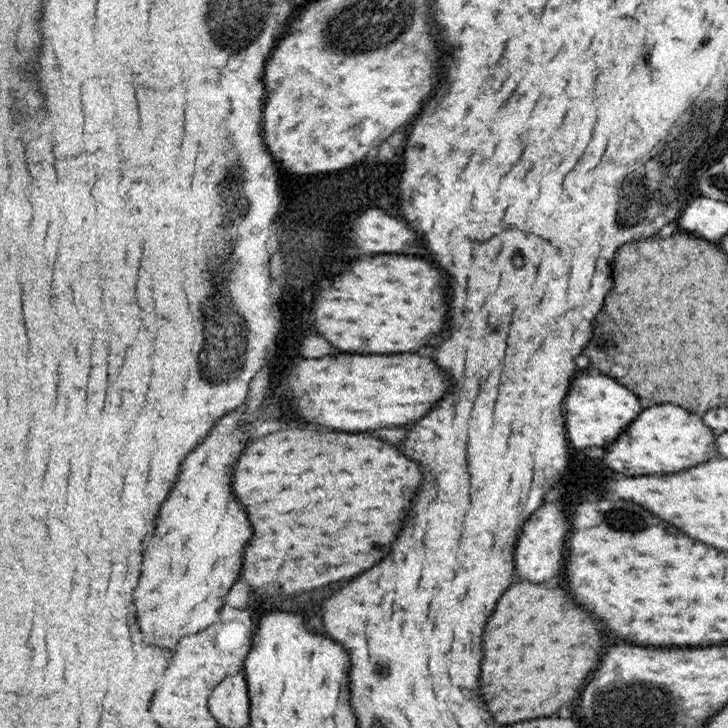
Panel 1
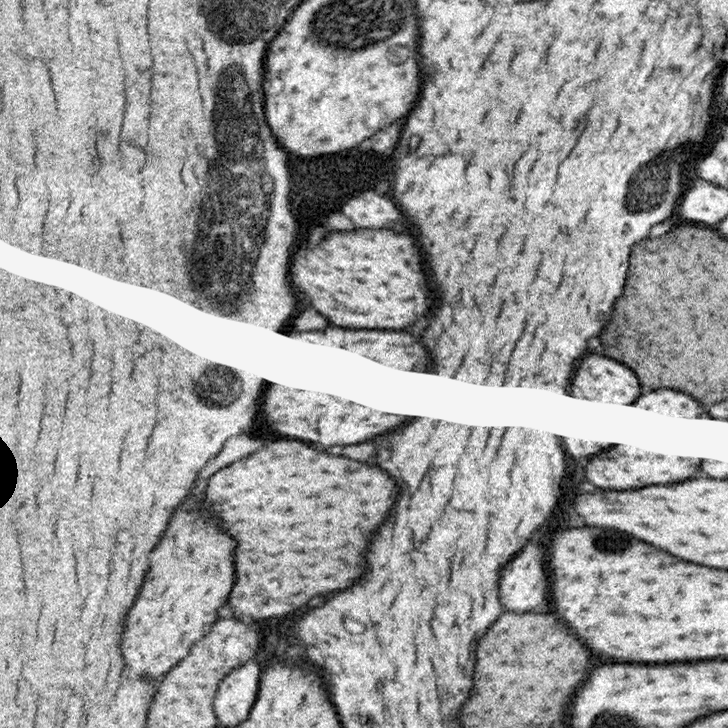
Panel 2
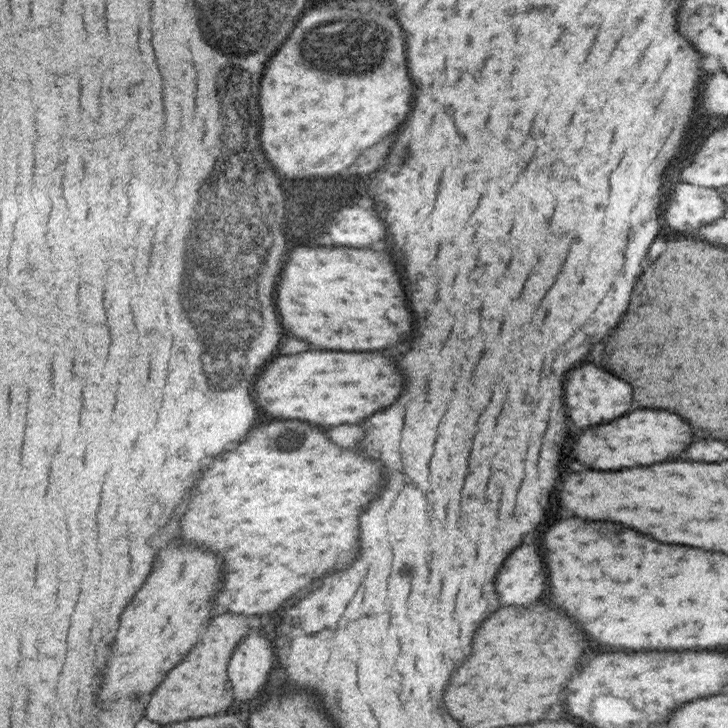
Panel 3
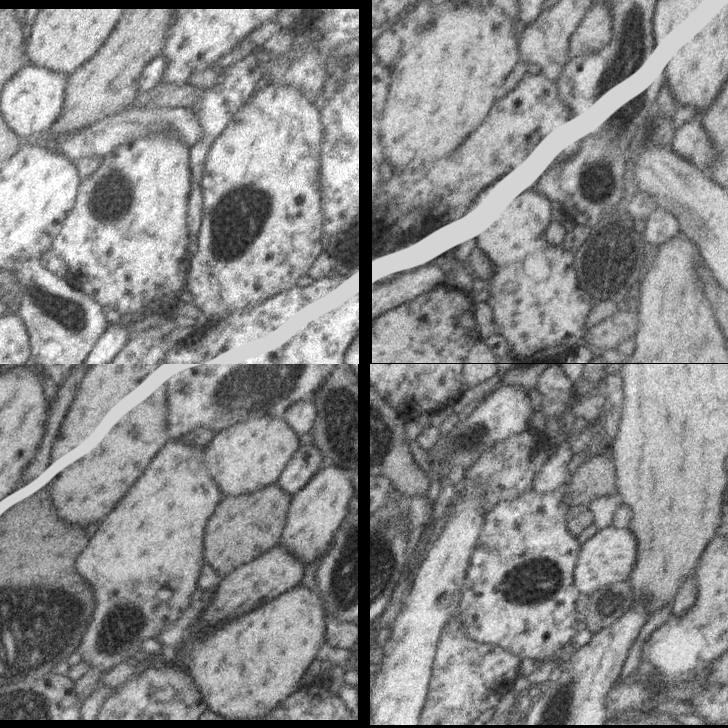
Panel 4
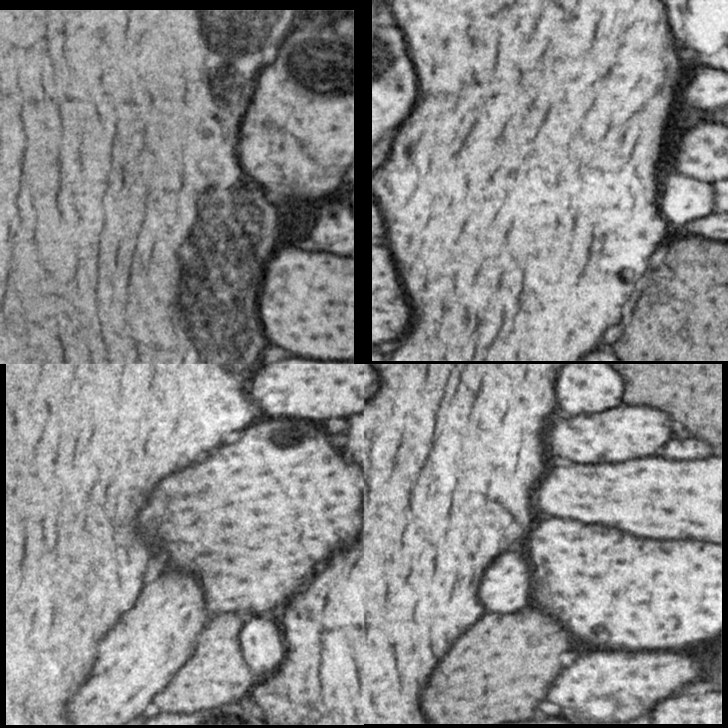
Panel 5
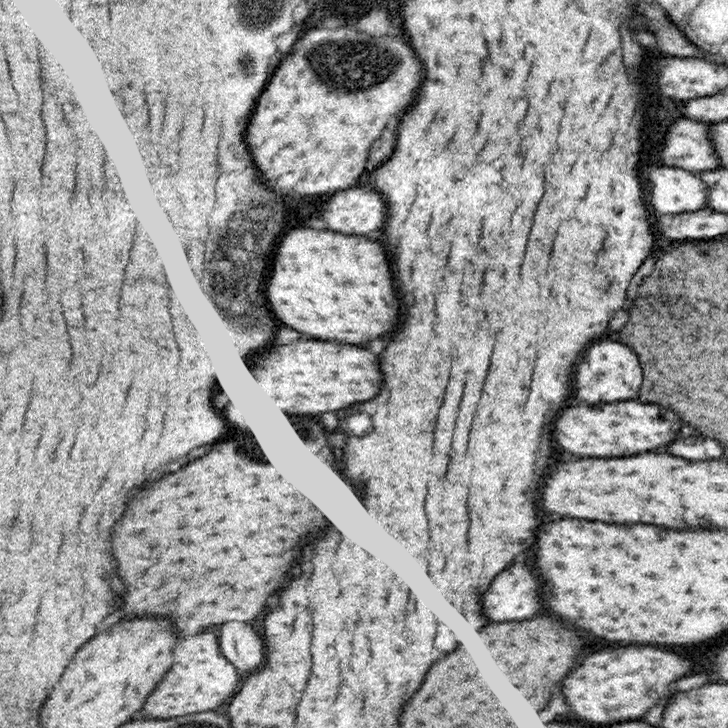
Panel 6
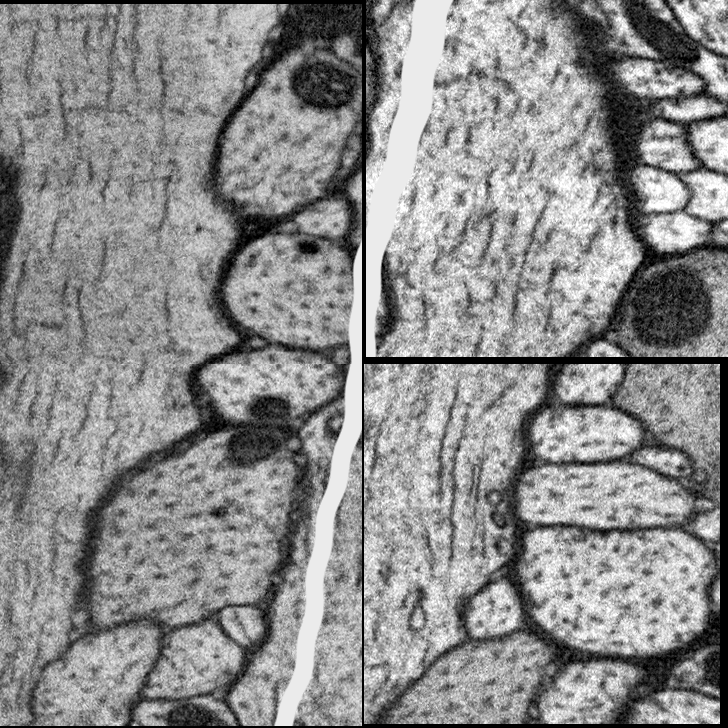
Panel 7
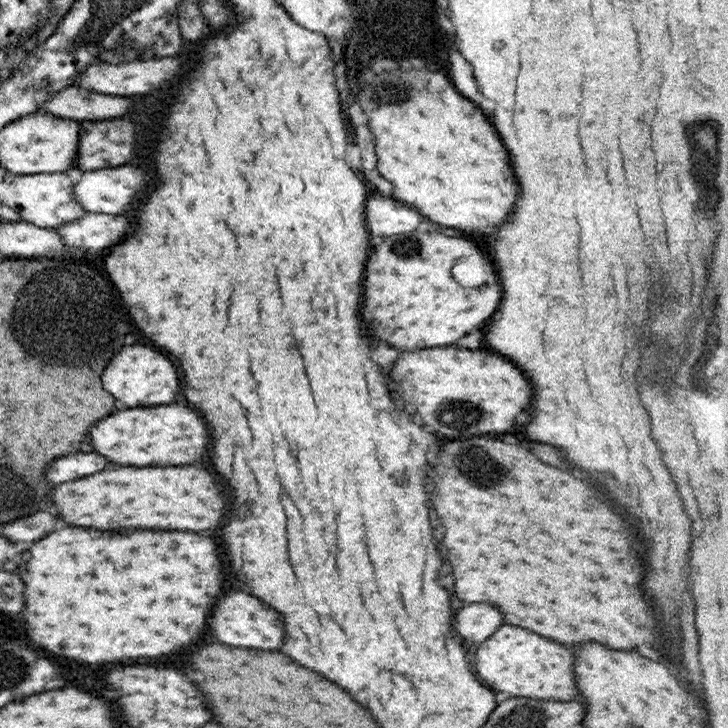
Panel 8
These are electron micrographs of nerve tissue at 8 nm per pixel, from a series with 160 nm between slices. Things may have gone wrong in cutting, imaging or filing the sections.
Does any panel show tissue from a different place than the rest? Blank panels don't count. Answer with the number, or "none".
4

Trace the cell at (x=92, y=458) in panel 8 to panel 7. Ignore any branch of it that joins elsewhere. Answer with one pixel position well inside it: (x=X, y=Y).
(x=673, y=462)

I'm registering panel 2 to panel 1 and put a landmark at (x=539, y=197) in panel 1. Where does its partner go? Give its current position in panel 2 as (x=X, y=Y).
(x=542, y=185)

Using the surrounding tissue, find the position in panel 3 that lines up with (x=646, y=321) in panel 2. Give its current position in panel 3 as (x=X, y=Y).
(x=642, y=334)

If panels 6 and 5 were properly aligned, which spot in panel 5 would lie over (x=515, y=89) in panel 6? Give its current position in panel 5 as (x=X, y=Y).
(x=504, y=98)

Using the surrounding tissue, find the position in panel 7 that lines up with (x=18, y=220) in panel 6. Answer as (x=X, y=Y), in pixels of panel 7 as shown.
(x=17, y=212)

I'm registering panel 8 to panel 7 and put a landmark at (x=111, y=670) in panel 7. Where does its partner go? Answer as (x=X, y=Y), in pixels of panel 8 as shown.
(x=603, y=675)

